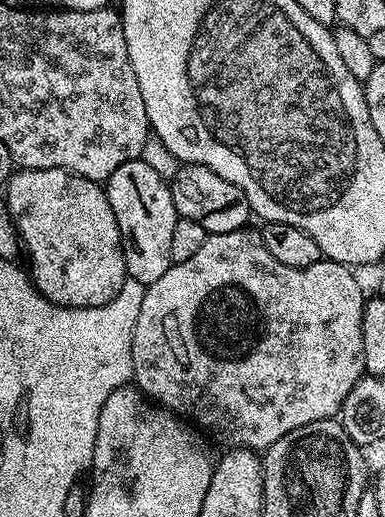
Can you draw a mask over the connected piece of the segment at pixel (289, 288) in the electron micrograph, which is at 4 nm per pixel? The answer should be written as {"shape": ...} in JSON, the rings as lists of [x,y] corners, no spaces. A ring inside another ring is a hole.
{"shape":[[[257,228],[209,234],[192,259],[171,264],[170,269],[156,279],[156,283],[146,286],[144,304],[136,319],[136,331],[132,331],[133,384],[154,404],[189,419],[199,430],[207,434],[210,432],[212,436],[219,437],[226,447],[236,449],[265,451],[272,443],[288,435],[288,431],[296,431],[296,427],[333,418],[341,410],[344,399],[348,399],[352,387],[356,387],[366,373],[362,316],[367,298],[362,297],[362,285],[354,278],[354,273],[355,270],[349,265],[325,259],[312,263],[312,267],[288,267],[285,263],[279,263],[268,252],[268,247],[264,247],[264,239]]]}

